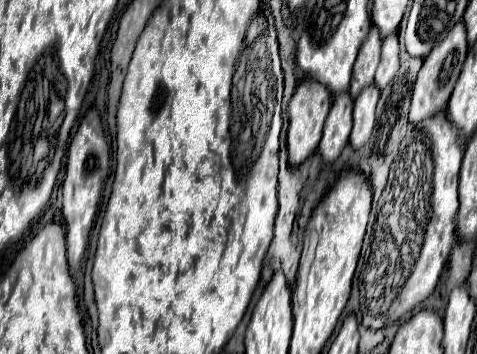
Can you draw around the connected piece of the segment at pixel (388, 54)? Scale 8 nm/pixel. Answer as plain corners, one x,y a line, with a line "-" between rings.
391,34
383,40
381,46
381,62
379,62
379,70
375,74
375,86
385,88
391,78
397,74
399,70
399,42
397,42
397,34

